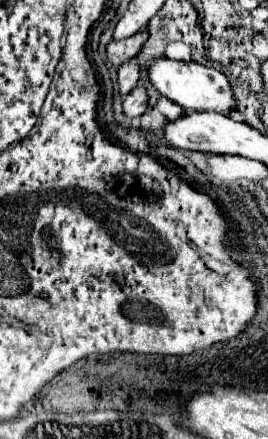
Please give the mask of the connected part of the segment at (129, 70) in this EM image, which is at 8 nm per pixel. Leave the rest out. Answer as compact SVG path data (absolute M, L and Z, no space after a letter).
M129 59L119 67L119 89L121 95L127 95L131 89L137 87L141 75L141 63L137 59Z

